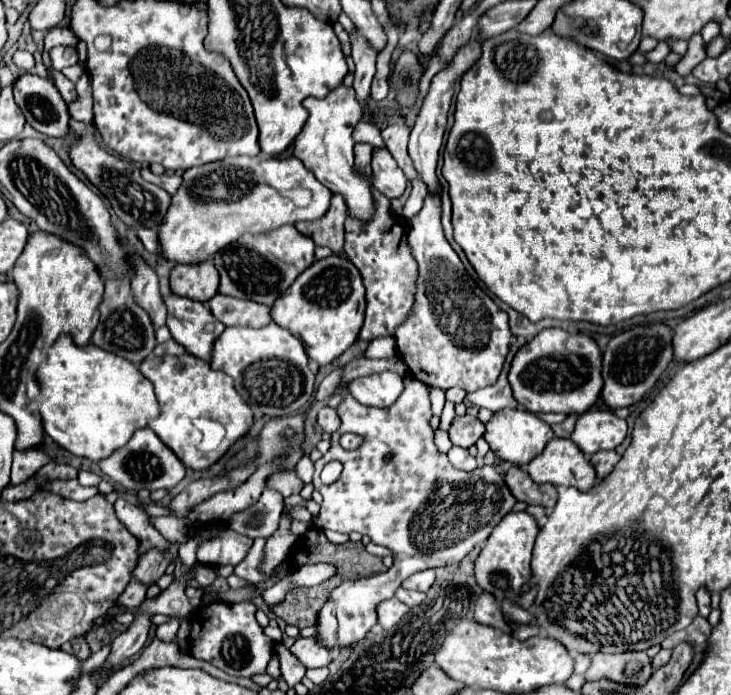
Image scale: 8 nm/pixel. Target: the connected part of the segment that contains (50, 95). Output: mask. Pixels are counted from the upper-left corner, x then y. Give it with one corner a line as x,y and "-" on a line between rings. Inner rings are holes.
21,74
13,82
13,92
29,126
53,138
65,138
69,134
67,104
49,78

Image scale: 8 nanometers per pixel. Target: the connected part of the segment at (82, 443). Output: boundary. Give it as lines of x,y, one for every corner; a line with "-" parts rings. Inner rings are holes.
61,334
51,346
45,362
37,368
37,384
41,390
39,414
45,434
49,434
71,454
89,458
93,462
99,462
101,458
107,458
115,448
125,446
137,428
147,426
149,420
159,414
153,384
139,372
135,364
97,346
91,346
91,342
77,346
69,334

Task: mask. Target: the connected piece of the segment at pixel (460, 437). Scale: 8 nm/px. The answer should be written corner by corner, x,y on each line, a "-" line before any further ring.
455,416
451,428
449,428
449,436
451,436
451,442
461,446
461,448
471,448
485,432
485,424
475,418
475,416

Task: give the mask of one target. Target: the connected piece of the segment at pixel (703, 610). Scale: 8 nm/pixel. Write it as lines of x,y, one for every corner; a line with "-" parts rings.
701,588
697,592
697,604
699,604
699,614
707,618
711,612
711,598
709,598
709,592
705,588

